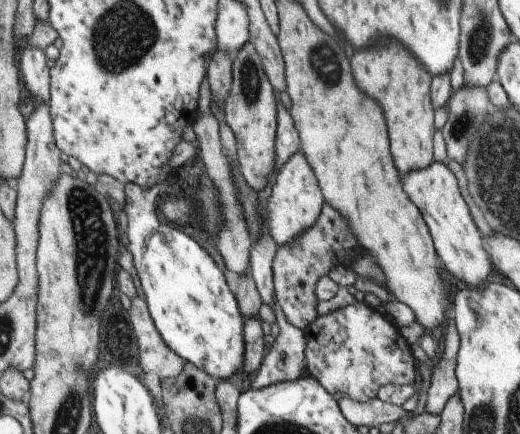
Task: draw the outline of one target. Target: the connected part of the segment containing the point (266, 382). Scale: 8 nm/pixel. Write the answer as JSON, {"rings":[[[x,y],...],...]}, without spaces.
{"rings":[[[273,298],[272,306],[275,322],[279,332],[269,352],[263,356],[255,376],[249,381],[251,389],[261,389],[280,382],[291,382],[301,377],[305,368],[305,338],[302,330],[291,326],[277,300]]]}

